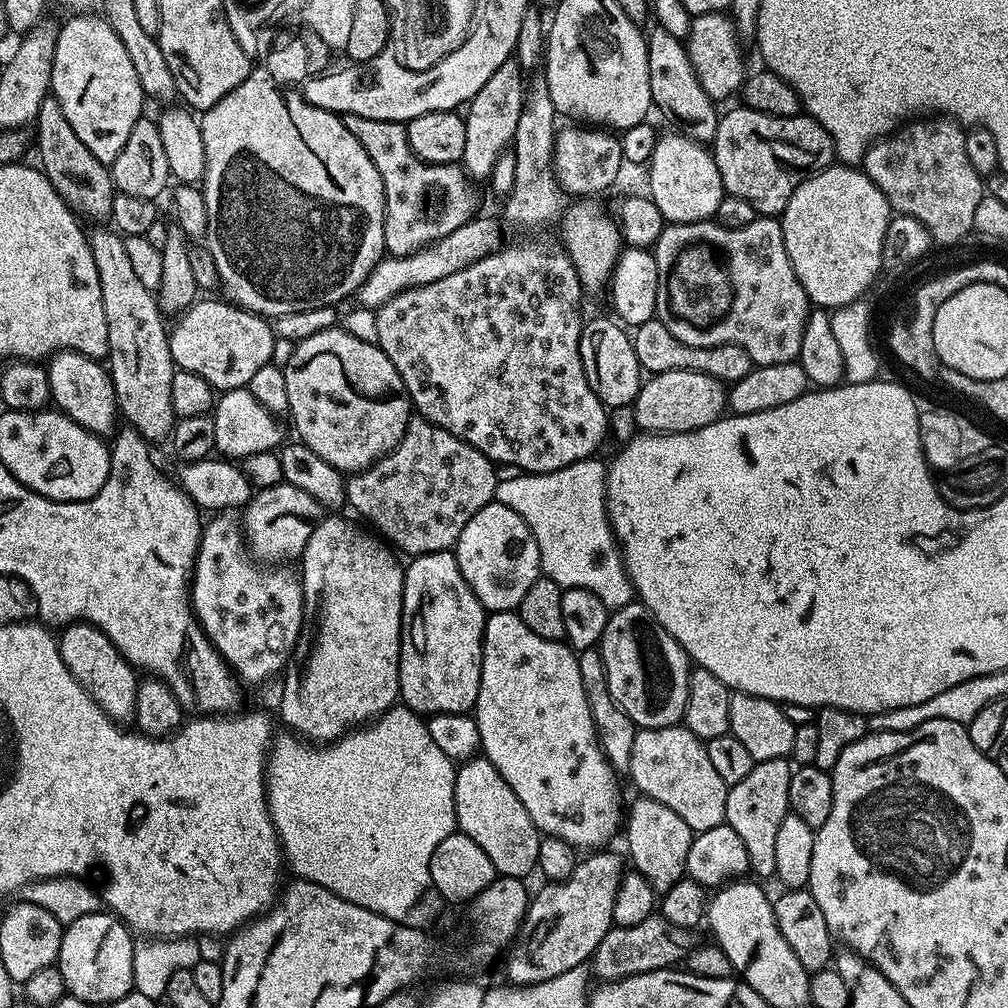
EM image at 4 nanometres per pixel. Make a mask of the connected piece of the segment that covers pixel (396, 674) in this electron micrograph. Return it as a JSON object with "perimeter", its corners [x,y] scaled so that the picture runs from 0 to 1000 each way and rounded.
{"perimeter":[[[325,510],[318,515],[312,530],[308,530],[308,538],[304,538],[302,549],[296,554],[298,580],[302,590],[302,622],[298,629],[298,636],[294,638],[294,644],[290,646],[288,658],[280,668],[282,684],[278,687],[278,710],[286,721],[283,723],[289,724],[293,729],[307,736],[335,734],[345,726],[364,719],[390,701],[397,688],[397,626],[399,625],[399,597],[401,596],[401,563],[393,557],[394,549],[376,531],[370,530],[352,515],[344,516],[343,513],[337,511],[341,510]]]}

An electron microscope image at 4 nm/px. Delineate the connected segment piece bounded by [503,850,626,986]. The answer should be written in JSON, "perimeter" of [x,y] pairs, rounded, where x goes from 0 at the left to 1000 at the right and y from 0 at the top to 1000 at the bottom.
{"perimeter":[[[591,843],[580,848],[583,850],[580,853],[578,850],[562,872],[541,876],[541,881],[525,897],[523,894],[512,927],[508,930],[507,937],[503,938],[499,949],[505,977],[542,974],[542,970],[554,970],[554,966],[562,966],[562,962],[569,962],[569,958],[582,957],[586,953],[593,935],[597,935],[597,931],[601,931],[601,927],[609,920],[609,887],[613,887],[615,872],[621,864],[620,850],[616,846],[615,850],[613,846],[603,844]]]}

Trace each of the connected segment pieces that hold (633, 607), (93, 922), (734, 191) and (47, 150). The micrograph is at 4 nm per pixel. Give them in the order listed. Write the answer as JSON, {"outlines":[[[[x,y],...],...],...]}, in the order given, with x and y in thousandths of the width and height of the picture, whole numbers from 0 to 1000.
{"outlines":[[[[626,597],[608,606],[601,617],[601,625],[594,637],[595,652],[601,661],[601,677],[609,696],[637,722],[670,722],[679,713],[683,691],[685,656],[679,643],[652,617],[640,599]]],[[[100,903],[93,907],[85,907],[73,915],[69,915],[63,921],[63,930],[60,936],[58,959],[66,987],[74,992],[89,994],[92,998],[105,998],[117,990],[121,990],[126,984],[132,983],[131,967],[133,966],[133,936],[132,926],[126,917],[118,909],[107,903]]],[[[737,105],[726,107],[713,116],[711,133],[704,142],[704,150],[710,159],[712,173],[716,173],[719,191],[728,196],[740,196],[740,200],[744,200],[750,211],[758,216],[770,216],[778,211],[790,186],[827,159],[825,135],[819,133],[819,129],[806,115],[769,115]]],[[[49,93],[42,101],[34,127],[36,147],[40,150],[39,166],[56,191],[76,211],[88,210],[99,217],[96,219],[106,219],[111,212],[111,197],[117,192],[108,164],[97,161],[97,157],[85,149],[81,137],[77,137],[77,133],[73,133],[73,128],[69,126],[69,121],[65,121],[65,113],[62,113],[62,105],[58,105],[55,95]]]]}

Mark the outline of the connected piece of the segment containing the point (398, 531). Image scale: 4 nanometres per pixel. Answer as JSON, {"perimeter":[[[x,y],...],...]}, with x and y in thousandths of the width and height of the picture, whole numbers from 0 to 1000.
{"perimeter":[[[409,415],[399,435],[382,452],[372,456],[366,464],[344,473],[343,500],[354,508],[352,511],[358,517],[366,516],[361,518],[368,521],[390,545],[405,548],[406,553],[424,548],[443,548],[451,545],[458,522],[462,522],[462,518],[466,518],[466,514],[470,514],[478,502],[489,499],[494,477],[492,468],[493,461],[482,454],[478,446],[470,446],[470,442],[458,438],[458,435],[446,431],[446,427],[438,427],[438,423],[431,423],[420,415]]]}

